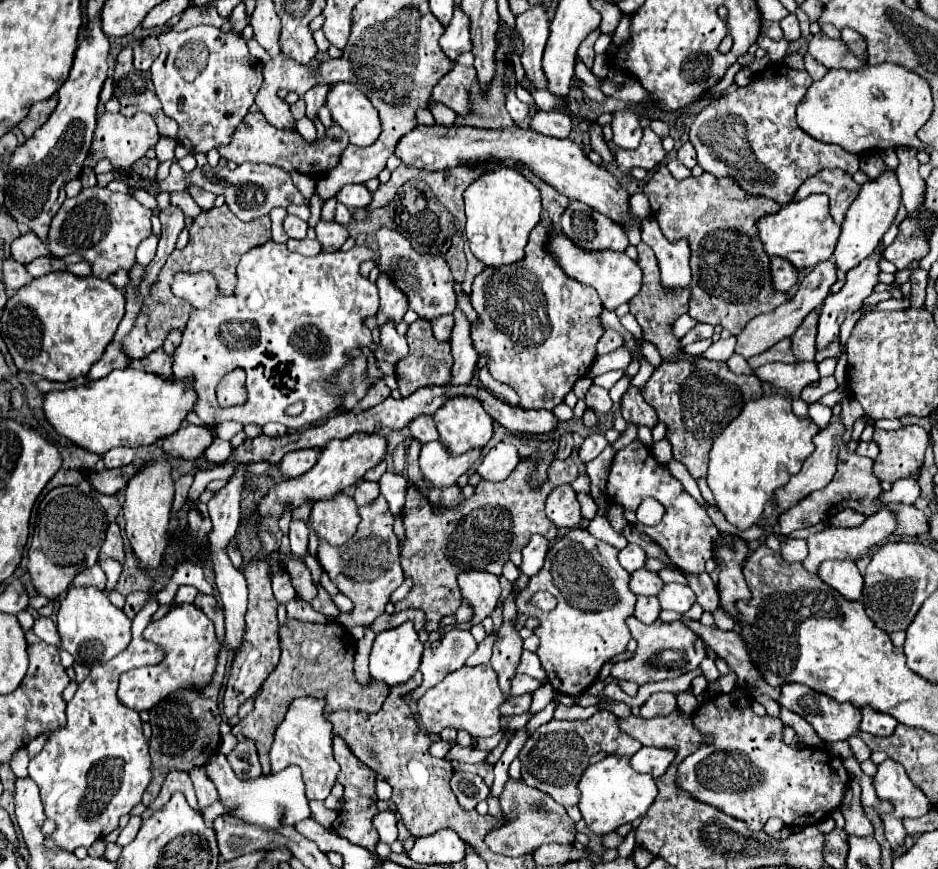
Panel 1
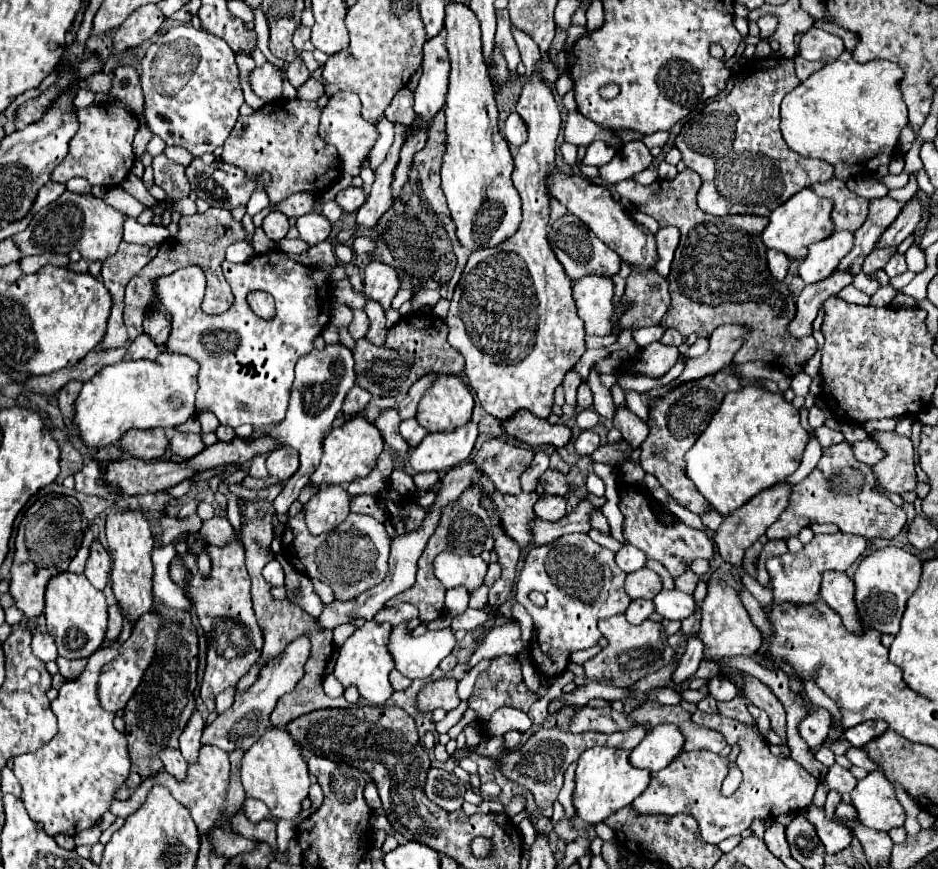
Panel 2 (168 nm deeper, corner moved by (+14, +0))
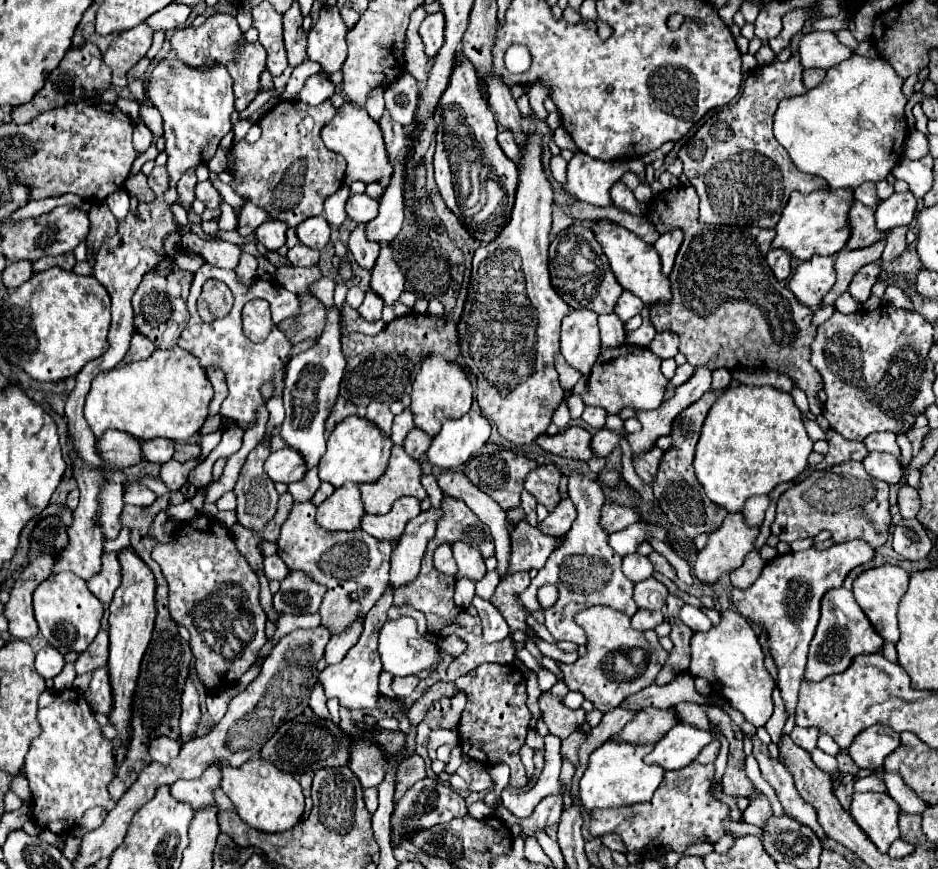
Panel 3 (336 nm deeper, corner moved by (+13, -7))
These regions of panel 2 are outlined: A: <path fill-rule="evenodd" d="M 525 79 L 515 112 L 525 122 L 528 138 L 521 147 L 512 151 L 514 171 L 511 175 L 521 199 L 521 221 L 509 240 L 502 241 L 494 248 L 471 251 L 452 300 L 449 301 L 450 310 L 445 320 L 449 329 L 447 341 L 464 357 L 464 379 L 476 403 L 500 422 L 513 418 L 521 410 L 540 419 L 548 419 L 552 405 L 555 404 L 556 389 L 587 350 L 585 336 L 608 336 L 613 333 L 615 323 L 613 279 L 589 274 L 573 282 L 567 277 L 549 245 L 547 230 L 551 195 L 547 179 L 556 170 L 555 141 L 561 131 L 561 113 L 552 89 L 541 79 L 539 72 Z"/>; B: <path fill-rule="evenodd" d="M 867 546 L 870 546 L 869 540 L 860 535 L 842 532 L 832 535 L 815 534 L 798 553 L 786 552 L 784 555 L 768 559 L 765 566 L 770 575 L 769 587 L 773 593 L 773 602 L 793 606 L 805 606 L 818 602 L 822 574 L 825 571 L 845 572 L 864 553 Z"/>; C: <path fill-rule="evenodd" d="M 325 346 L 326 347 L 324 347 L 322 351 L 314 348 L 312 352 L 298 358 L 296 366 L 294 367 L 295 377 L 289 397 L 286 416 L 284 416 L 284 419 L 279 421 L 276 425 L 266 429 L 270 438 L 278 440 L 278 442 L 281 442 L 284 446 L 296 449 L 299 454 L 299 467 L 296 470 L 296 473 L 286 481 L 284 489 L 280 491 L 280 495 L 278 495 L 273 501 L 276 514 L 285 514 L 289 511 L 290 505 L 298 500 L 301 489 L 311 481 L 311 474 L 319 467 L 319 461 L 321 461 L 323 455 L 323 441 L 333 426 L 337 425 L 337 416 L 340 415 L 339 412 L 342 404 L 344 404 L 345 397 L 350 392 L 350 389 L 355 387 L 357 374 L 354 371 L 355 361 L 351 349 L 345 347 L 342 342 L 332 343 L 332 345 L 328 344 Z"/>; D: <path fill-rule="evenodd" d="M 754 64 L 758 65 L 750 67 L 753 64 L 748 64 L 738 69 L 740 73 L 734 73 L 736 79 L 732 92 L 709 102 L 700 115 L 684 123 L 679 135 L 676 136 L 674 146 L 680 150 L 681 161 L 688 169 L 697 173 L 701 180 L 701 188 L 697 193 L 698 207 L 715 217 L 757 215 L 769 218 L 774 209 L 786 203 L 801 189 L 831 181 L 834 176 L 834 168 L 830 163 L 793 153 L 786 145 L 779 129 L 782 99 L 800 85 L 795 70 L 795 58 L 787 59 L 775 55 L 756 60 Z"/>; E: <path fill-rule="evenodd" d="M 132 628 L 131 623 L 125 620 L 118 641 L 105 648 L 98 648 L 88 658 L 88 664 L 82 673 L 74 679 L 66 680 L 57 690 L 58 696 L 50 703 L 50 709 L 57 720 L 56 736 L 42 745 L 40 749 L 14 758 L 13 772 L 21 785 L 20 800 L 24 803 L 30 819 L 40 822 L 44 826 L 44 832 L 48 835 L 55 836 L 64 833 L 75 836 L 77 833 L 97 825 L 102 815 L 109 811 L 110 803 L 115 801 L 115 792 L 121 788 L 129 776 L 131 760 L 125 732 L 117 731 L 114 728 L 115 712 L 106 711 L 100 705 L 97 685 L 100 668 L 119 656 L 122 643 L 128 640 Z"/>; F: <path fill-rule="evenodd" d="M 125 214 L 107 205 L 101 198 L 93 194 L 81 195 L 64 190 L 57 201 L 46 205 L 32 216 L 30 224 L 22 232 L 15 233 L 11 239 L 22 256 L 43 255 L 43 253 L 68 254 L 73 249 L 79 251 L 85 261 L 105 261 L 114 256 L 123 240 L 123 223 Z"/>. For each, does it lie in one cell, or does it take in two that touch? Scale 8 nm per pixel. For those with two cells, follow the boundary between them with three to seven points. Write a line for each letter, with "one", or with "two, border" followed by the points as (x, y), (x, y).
A: two, border (573, 282), (571, 291), (575, 313), (582, 321), (585, 335)
B: one
C: one
D: one
E: one
F: one

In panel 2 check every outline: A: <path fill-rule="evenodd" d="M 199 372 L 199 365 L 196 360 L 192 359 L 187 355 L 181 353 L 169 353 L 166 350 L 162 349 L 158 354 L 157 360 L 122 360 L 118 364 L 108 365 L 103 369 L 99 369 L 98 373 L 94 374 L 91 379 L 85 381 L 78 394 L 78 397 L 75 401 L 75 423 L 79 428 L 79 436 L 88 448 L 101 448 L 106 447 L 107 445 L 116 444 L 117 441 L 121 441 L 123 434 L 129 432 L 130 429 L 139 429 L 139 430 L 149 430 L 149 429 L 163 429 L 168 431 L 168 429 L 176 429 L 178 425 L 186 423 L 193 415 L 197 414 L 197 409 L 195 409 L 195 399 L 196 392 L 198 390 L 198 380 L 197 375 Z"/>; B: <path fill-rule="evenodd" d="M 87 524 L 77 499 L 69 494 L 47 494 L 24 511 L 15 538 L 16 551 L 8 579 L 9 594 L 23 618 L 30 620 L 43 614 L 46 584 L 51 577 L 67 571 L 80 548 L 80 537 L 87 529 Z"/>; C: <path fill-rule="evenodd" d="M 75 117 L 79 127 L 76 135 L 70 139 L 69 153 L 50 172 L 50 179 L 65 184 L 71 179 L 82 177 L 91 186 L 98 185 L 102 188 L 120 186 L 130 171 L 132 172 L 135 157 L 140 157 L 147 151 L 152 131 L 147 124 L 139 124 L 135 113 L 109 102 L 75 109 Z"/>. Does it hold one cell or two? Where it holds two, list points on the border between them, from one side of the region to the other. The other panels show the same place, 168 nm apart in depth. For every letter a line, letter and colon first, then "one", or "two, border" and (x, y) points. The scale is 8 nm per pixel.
A: one
B: one
C: two, border (139, 124), (131, 142), (131, 150), (135, 156)

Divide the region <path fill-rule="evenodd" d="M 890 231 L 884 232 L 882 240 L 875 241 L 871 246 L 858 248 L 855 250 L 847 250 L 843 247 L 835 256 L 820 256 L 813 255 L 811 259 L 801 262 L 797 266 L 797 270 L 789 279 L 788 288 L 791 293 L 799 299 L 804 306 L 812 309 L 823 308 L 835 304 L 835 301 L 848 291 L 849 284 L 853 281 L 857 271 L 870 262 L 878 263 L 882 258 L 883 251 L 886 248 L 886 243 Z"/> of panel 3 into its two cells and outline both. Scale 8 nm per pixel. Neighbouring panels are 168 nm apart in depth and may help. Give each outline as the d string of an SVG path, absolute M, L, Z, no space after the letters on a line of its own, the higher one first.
M890 231L884 232L882 240L875 241L871 246L858 248L855 250L847 250L843 247L834 257L834 267L836 271L836 281L824 296L823 301L819 303L818 309L823 306L835 304L835 301L848 291L849 284L853 281L857 271L870 262L878 263L882 258L883 251Z
M813 255L801 262L789 279L788 288L804 306L818 309L818 305L836 281L835 256Z

